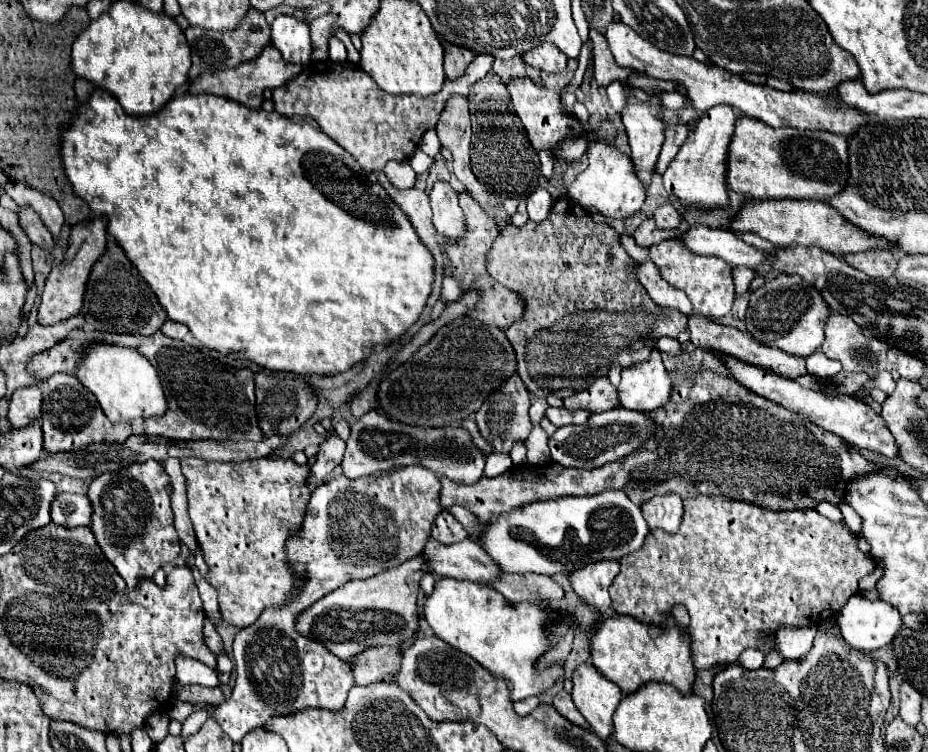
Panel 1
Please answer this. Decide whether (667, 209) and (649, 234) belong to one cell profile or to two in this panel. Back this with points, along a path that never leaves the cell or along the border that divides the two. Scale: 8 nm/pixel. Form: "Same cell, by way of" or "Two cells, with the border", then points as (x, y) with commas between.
Two cells, with the border (652, 218), (655, 220), (656, 226), (659, 227), (659, 229), (665, 230), (674, 230), (676, 228), (679, 228), (684, 219)

